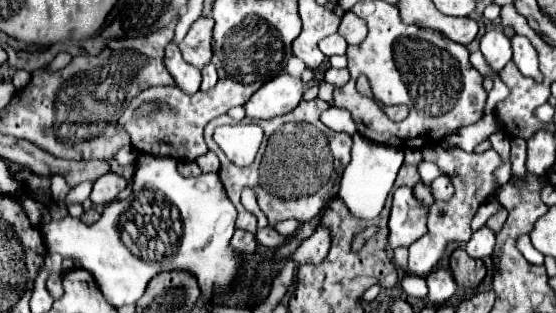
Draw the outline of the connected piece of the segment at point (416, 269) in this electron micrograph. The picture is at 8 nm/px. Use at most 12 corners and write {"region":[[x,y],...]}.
{"region":[[423,147],[455,195],[429,205],[429,233],[409,247],[427,277],[453,243],[467,243],[477,207],[495,191],[499,155]]}

